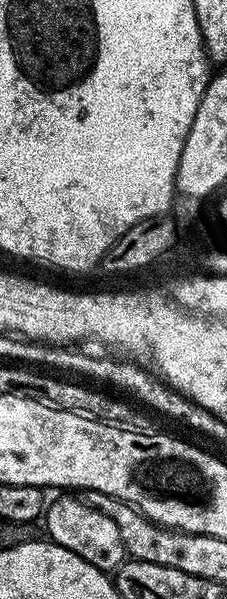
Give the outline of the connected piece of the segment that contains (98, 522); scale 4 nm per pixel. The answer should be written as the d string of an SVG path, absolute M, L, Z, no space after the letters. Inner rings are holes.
M60 494L56 501L47 505L42 517L42 525L46 531L47 539L53 544L70 550L70 554L78 554L90 566L109 574L124 563L126 553L122 534L118 534L118 526L114 526L114 518L106 518L98 509L90 507L88 503L76 494Z

